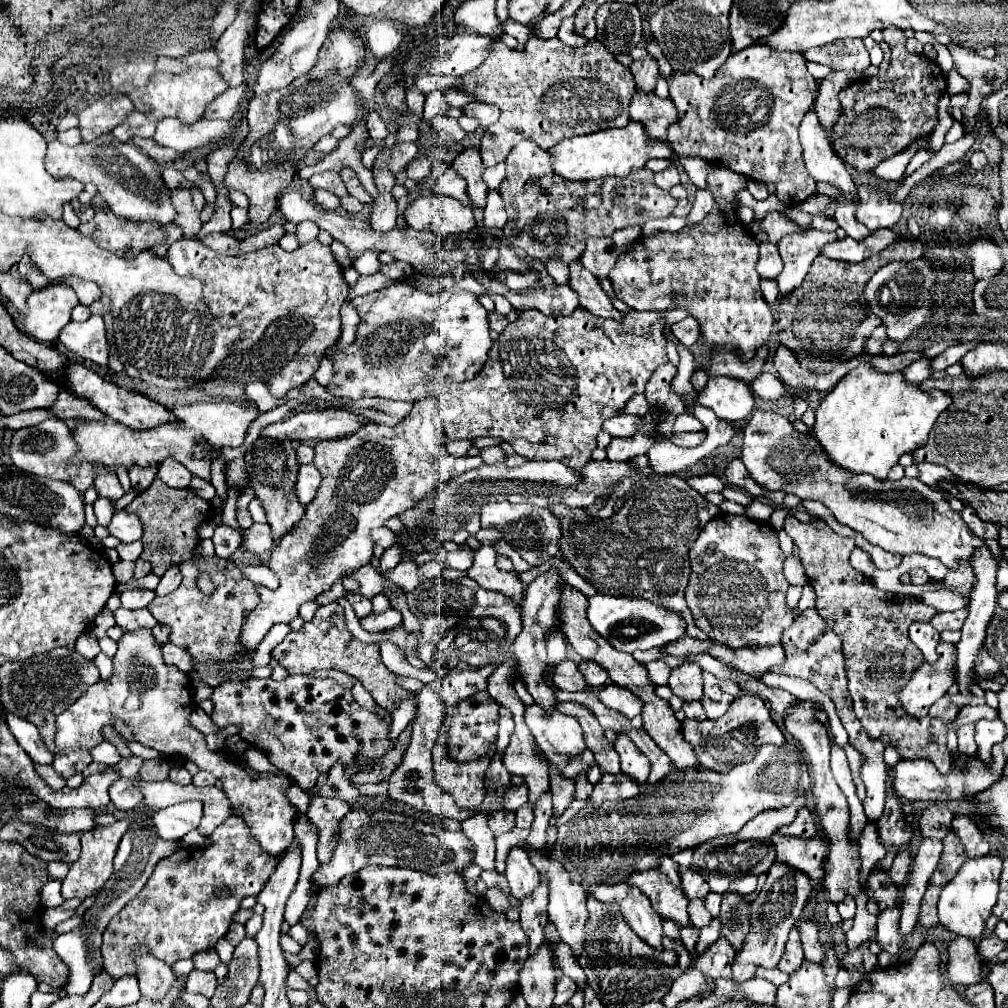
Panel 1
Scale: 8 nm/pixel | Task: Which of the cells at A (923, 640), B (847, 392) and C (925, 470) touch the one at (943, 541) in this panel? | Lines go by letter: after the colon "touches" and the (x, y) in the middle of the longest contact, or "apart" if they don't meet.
A: apart
B: touches (841, 467)
C: touches (925, 483)

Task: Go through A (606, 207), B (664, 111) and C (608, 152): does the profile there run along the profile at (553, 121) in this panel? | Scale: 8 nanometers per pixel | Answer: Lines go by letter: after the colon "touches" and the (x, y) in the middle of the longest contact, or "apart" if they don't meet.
A: touches (521, 141)
B: touches (629, 105)
C: touches (589, 132)

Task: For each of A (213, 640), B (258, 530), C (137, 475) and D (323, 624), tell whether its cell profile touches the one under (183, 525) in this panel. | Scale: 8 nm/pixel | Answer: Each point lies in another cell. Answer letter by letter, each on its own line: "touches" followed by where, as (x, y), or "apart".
A: touches (186, 560)
B: apart
C: touches (150, 485)
D: apart

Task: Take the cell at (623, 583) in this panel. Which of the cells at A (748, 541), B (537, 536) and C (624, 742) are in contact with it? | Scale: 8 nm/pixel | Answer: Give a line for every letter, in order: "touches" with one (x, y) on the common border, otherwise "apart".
A: touches (688, 580)
B: touches (558, 527)
C: apart

